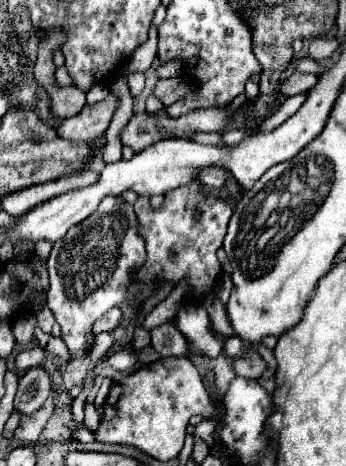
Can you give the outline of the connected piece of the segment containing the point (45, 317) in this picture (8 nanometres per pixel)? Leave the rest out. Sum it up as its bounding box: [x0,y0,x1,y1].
[38,306,54,334]

